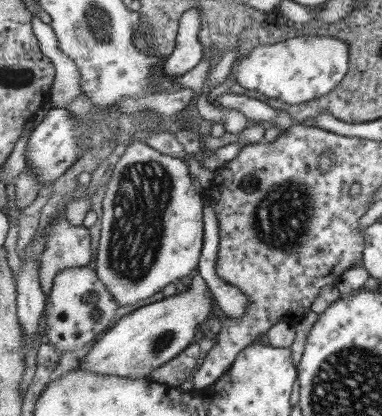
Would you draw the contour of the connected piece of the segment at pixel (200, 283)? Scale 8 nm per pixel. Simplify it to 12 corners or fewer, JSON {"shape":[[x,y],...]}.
{"shape":[[198,268],[188,290],[147,302],[77,367],[147,378],[185,351],[214,312]]}

